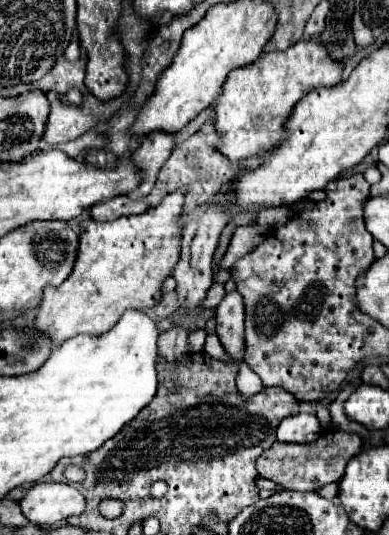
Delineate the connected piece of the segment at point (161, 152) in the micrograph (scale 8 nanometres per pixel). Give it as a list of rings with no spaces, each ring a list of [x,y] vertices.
[[[152,131],[146,135],[146,139],[140,143],[138,151],[132,153],[132,161],[140,165],[140,169],[144,169],[144,181],[138,189],[130,191],[128,197],[130,199],[144,199],[150,191],[152,185],[156,181],[156,173],[160,171],[160,165],[164,165],[164,161],[168,159],[168,153],[172,153],[172,149],[176,147],[174,143],[174,135],[166,133],[166,131]]]

